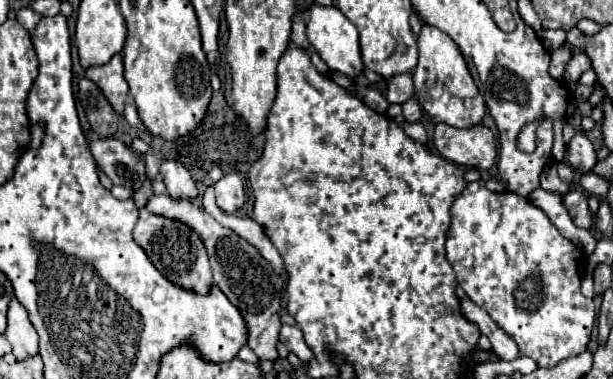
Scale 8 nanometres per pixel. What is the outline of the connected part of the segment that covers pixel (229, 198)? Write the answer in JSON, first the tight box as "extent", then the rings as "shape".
{"extent":[214,173,246,213],"shape":[[[236,173],[224,175],[218,183],[214,183],[214,189],[216,189],[216,205],[224,213],[236,213],[246,203],[246,191],[242,179]]]}

